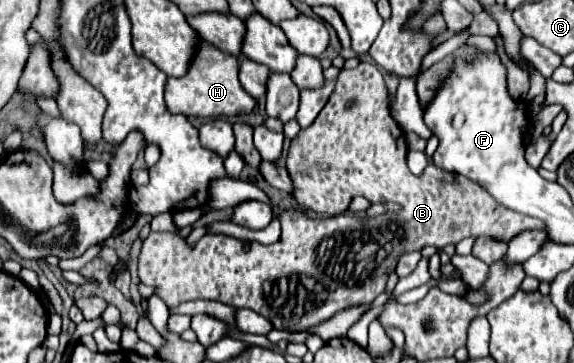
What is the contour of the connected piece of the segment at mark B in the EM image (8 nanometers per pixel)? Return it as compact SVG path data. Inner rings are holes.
M361 62L353 70L341 70L337 86L309 128L303 128L297 138L291 140L287 154L287 170L293 180L293 198L301 210L313 210L317 214L329 214L333 218L309 218L301 210L285 210L281 214L281 238L275 244L263 246L259 242L241 242L225 234L205 234L193 246L187 244L177 232L151 232L139 254L139 278L143 284L153 286L167 306L177 306L187 300L217 300L233 308L249 308L265 316L273 328L299 332L309 326L317 326L329 320L335 312L357 306L371 304L387 284L387 274L395 270L397 260L403 252L421 250L431 244L441 250L447 244L457 244L469 236L489 236L509 242L523 230L541 228L543 222L537 218L521 216L503 204L497 204L485 188L477 182L445 172L435 164L429 164L421 178L413 176L407 168L405 158L405 136L397 122L391 118L387 86L383 82L377 66ZM355 196L365 196L371 204L375 202L397 202L401 204L401 214L385 214L377 218L355 218L337 216L343 214Z

